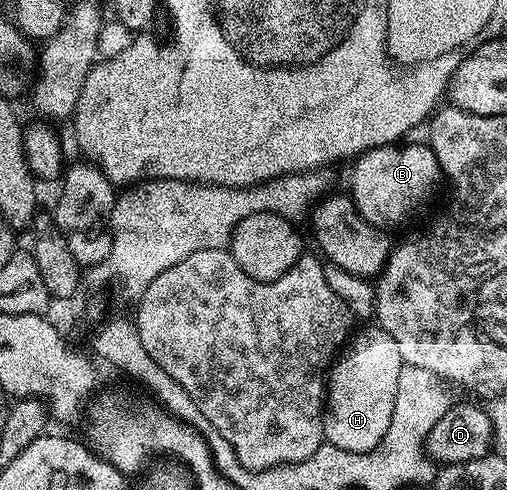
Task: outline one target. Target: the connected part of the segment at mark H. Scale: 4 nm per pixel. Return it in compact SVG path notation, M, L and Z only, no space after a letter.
M372 326L357 332L342 349L343 357L341 352L329 368L329 379L325 384L323 438L328 444L341 446L341 450L368 452L378 446L381 438L385 438L385 430L389 430L393 402L397 398L397 378L404 362L397 344L383 328Z

